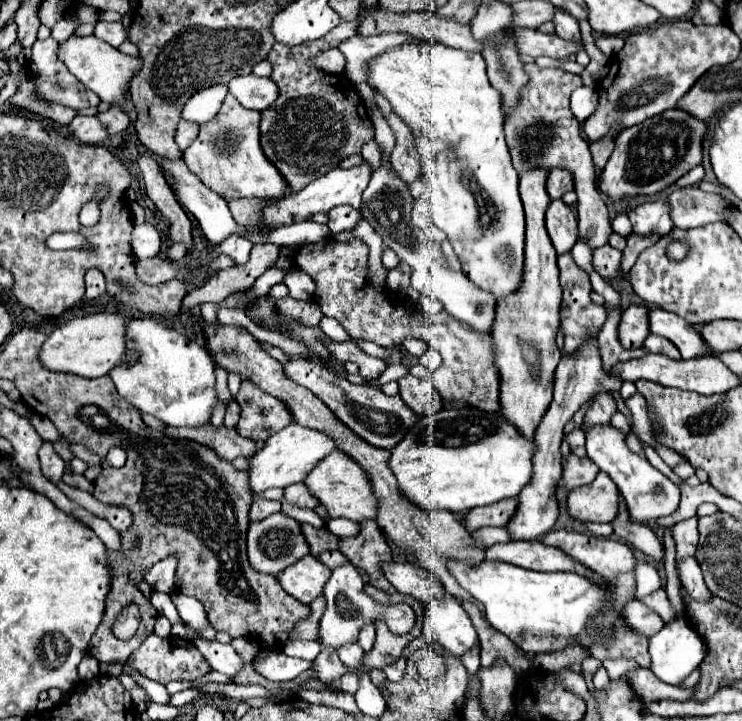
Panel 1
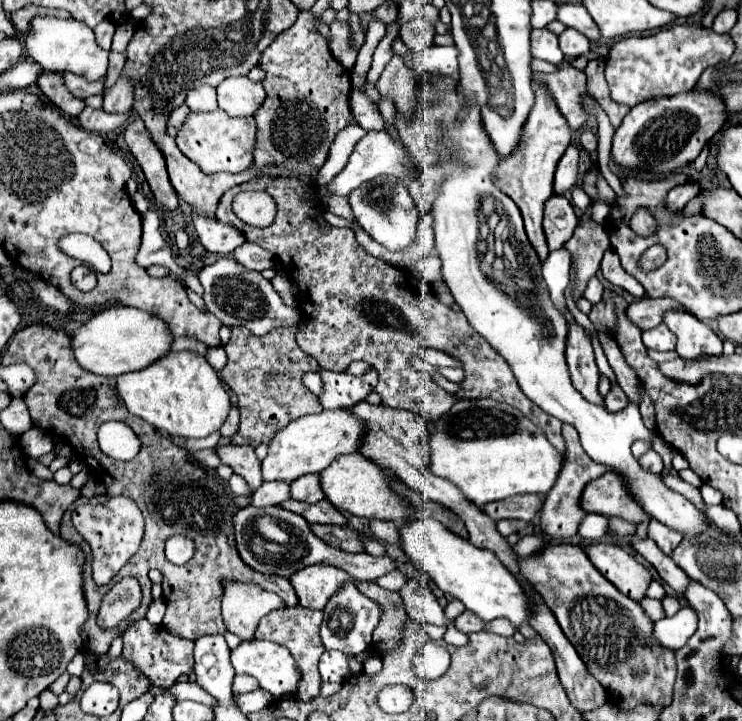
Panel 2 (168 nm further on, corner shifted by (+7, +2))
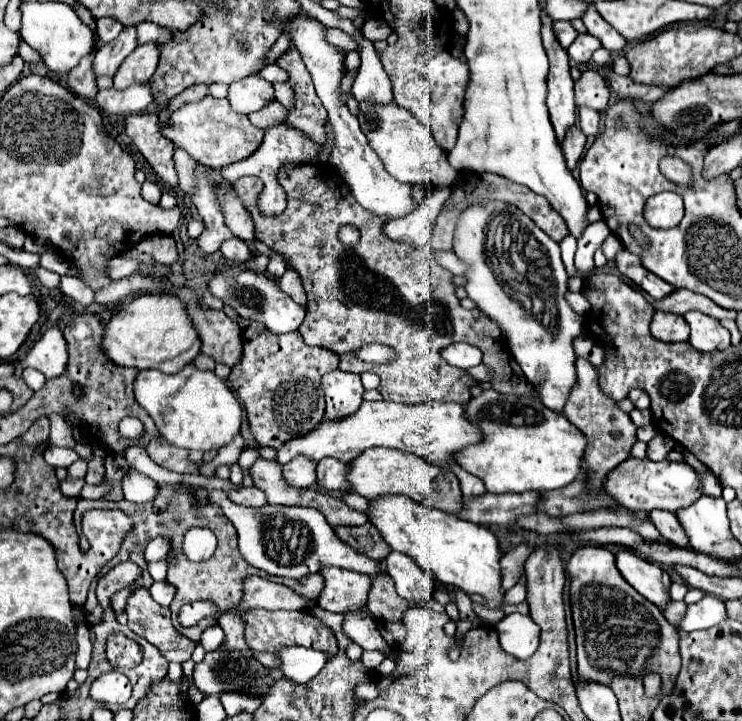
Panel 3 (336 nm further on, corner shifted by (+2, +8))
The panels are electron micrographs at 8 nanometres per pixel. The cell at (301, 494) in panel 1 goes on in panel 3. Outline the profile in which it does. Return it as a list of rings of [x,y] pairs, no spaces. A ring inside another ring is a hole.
[[[323,457],[317,463],[317,483],[327,491],[345,493],[351,489],[347,483],[347,471],[349,471],[349,463],[343,463],[335,457]]]

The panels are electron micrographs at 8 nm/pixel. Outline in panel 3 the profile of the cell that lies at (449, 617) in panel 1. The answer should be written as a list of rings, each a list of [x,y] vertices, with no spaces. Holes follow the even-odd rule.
[[[397,551],[389,553],[385,561],[387,573],[395,583],[397,593],[417,604],[426,605],[436,591],[436,580],[432,573],[424,571],[409,559],[409,555],[401,555]]]

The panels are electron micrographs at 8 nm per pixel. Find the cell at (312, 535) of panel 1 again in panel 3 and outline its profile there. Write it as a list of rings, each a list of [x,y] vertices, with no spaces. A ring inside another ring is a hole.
[[[365,523],[361,527],[337,527],[335,533],[345,545],[379,563],[385,561],[391,551],[389,545],[381,539],[381,535],[377,535],[377,529],[371,523]]]

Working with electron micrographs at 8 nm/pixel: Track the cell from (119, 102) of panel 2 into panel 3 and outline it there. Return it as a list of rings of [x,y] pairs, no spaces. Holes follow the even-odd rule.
[[[145,43],[139,45],[135,51],[127,55],[127,59],[121,63],[121,67],[115,73],[115,87],[125,89],[133,85],[135,81],[143,83],[149,81],[149,77],[155,73],[159,63],[159,47],[157,43]]]

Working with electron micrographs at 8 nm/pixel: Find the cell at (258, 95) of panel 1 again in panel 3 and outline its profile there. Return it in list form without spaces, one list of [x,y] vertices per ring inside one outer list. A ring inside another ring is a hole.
[[[249,75],[241,81],[235,81],[229,85],[229,95],[227,95],[231,107],[237,113],[253,113],[269,105],[273,97],[273,85],[259,75]]]

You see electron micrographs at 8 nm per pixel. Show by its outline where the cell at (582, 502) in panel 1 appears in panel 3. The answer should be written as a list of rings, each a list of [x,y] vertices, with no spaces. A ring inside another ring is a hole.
[[[629,457],[619,467],[615,467],[605,481],[605,491],[613,495],[615,501],[619,501],[629,511],[653,511],[653,509],[665,509],[665,511],[679,511],[683,507],[693,505],[703,495],[701,475],[687,465],[685,461],[649,461],[649,459],[635,459]]]

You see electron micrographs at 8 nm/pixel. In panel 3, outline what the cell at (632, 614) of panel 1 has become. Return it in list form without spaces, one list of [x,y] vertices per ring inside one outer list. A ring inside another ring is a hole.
[[[671,601],[669,607],[663,609],[667,621],[669,621],[673,627],[679,627],[679,621],[681,621],[681,617],[685,615],[685,611],[687,611],[687,603],[685,603],[685,601]]]

